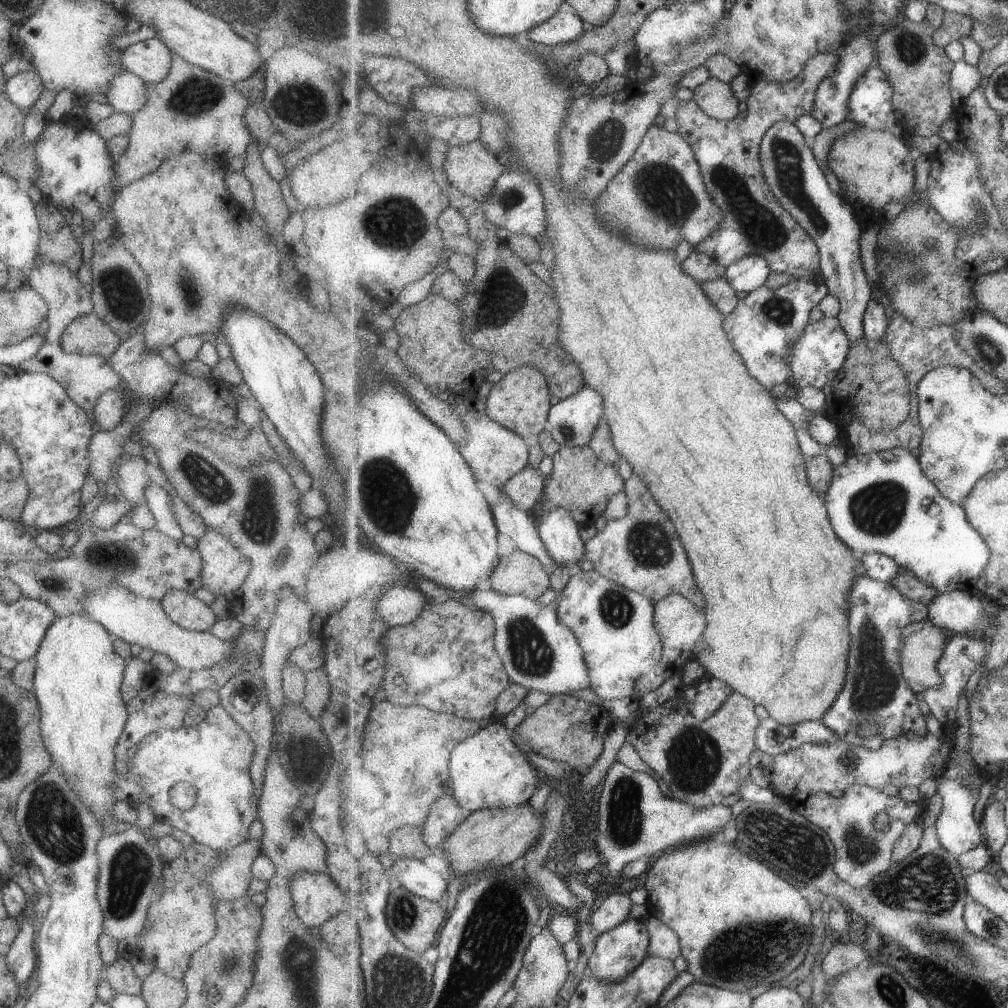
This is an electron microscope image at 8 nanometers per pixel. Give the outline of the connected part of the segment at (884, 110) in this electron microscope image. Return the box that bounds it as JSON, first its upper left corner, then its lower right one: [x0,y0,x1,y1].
[849,67,903,136]

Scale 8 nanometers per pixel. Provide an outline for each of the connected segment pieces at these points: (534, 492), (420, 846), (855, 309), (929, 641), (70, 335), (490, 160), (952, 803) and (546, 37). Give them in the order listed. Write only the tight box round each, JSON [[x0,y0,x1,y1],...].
[[504,464,544,512],[391,826,432,861],[760,120,873,342],[902,618,950,692],[59,313,123,358],[443,139,508,201],[936,777,985,857],[525,12,586,46]]

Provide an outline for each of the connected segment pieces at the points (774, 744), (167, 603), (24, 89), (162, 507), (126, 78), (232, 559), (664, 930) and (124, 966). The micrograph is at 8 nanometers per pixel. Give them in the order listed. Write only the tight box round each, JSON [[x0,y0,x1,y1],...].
[[755,718,841,756],[159,590,216,631],[5,70,43,111],[143,484,183,540],[105,69,145,114],[196,528,251,597],[647,916,682,960],[103,956,142,996]]

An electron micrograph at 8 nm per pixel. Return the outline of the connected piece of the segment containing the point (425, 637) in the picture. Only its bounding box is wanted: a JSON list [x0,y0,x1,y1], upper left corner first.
[380,599,511,723]

